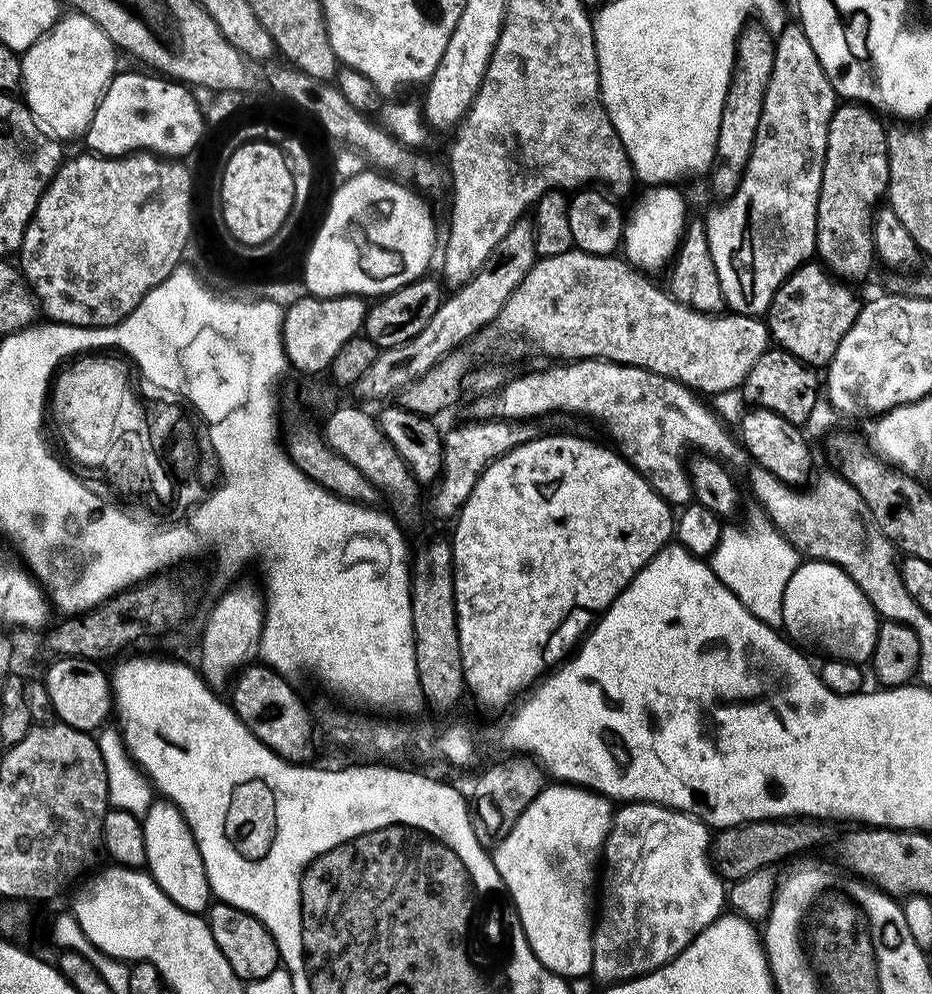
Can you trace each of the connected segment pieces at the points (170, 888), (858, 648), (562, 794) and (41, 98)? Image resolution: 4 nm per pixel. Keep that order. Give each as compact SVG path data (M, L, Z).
M153 802L144 813L142 823L146 834L146 868L156 881L156 887L165 892L178 906L182 906L182 910L195 914L203 913L210 904L208 875L194 834L180 809L171 802Z
M805 559L790 574L786 594L782 594L782 618L787 639L797 646L817 648L840 662L872 659L880 620L854 578L829 560Z
M553 783L526 806L526 810L512 825L510 834L494 849L496 869L508 887L512 905L520 915L522 930L530 950L557 976L588 976L592 970L592 930L594 927L594 896L592 883L598 880L598 865L602 860L604 843L612 829L613 805L607 796L579 786Z
M61 15L52 31L31 44L20 61L24 103L41 128L61 142L87 133L94 110L118 72L118 49L110 37L89 16L71 15Z

